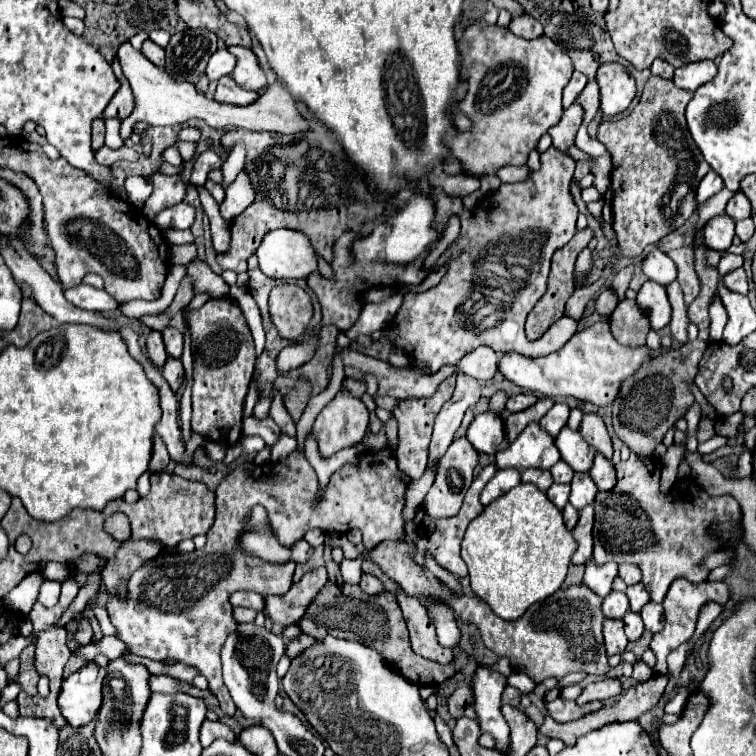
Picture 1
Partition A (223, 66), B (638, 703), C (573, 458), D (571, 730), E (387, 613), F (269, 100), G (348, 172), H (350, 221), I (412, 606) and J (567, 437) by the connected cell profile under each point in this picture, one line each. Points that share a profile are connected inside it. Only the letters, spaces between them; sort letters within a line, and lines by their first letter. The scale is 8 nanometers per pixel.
A
B D
C J
E
F
G H
I

